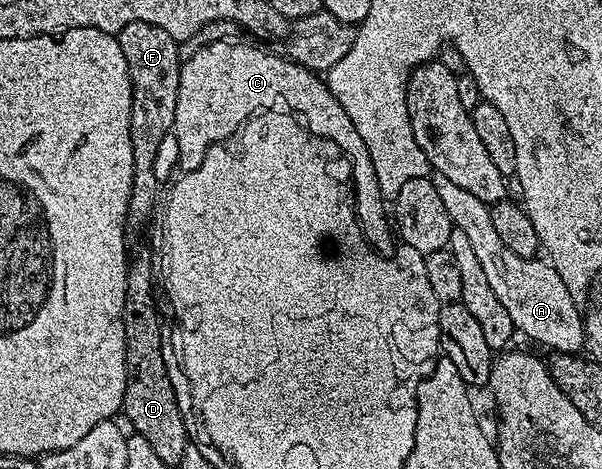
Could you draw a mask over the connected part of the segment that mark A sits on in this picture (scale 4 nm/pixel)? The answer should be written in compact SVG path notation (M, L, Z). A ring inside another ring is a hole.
M436 176L434 182L437 195L441 195L441 203L445 203L445 211L449 211L452 226L465 231L493 292L497 299L501 299L505 311L509 311L509 319L513 319L516 330L531 341L548 345L555 353L578 354L585 345L585 317L573 295L569 295L569 287L565 287L557 270L546 260L521 259L521 255L513 255L513 251L509 251L509 247L505 247L505 243L501 243L497 236L490 208L481 203L481 199L469 195L469 191L457 187L457 183L450 179Z

